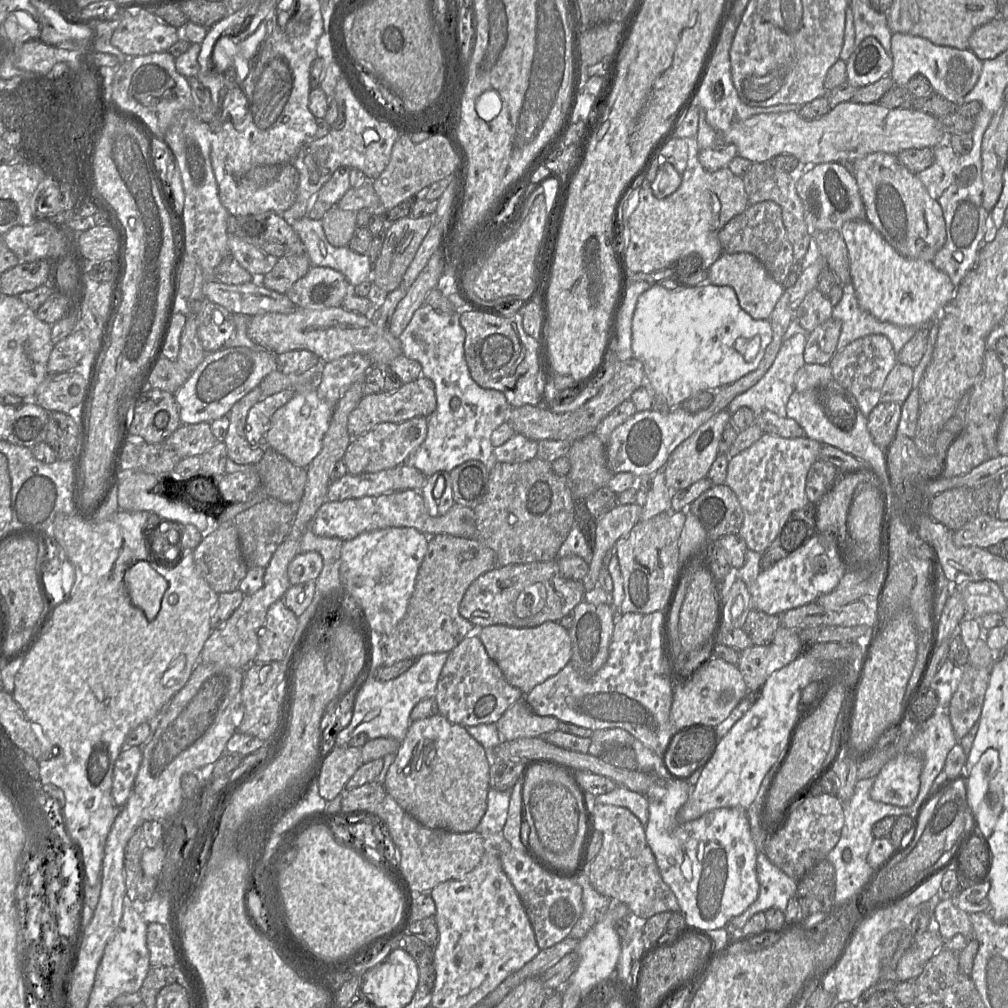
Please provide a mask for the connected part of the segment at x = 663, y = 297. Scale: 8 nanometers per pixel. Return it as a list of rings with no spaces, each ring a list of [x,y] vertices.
[[[665,280],[664,282],[660,282],[660,285],[653,284],[650,289],[639,296],[632,318],[632,351],[634,357],[642,362],[646,378],[650,381],[653,389],[664,397],[670,407],[682,407],[686,400],[699,392],[729,385],[755,371],[763,359],[766,348],[771,341],[772,328],[769,320],[757,320],[746,313],[740,307],[733,288],[729,286],[716,286],[711,283],[687,286],[683,285],[682,282],[673,283],[673,281]]]

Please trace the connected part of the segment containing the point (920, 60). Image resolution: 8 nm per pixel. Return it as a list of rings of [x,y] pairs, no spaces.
[[[901,33],[892,34],[890,54],[893,67],[889,76],[895,85],[905,86],[915,76],[924,76],[933,92],[959,104],[963,104],[963,98],[976,85],[983,65],[983,61],[969,49],[938,46],[925,38]]]

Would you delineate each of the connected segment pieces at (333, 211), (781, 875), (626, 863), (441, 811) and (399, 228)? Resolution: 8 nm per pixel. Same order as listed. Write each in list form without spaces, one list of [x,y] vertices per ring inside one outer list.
[[[335,205],[324,214],[321,222],[324,235],[330,245],[348,246],[357,227],[356,212],[342,210]]]
[[[758,851],[756,872],[759,882],[758,897],[742,914],[734,917],[725,927],[729,934],[741,932],[747,921],[756,913],[765,912],[769,908],[777,908],[784,912],[789,900],[796,894],[798,881],[780,870],[763,851]]]
[[[595,804],[593,810],[594,826],[602,834],[602,845],[586,872],[593,887],[611,901],[625,904],[638,920],[645,921],[661,912],[681,912],[676,896],[661,877],[655,856],[645,836],[645,825],[627,808]]]
[[[437,713],[412,722],[388,768],[383,787],[421,825],[455,833],[474,831],[487,809],[488,752],[467,731]]]
[[[428,214],[419,218],[412,218],[407,215],[387,224],[384,230],[384,240],[380,254],[372,267],[373,284],[387,292],[391,292],[400,286],[408,266],[412,262],[432,223],[433,214]]]

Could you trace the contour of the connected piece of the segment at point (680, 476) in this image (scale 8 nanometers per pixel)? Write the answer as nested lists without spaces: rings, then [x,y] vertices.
[[[727,409],[717,412],[670,454],[662,471],[665,476],[666,485],[671,491],[686,488],[707,477],[712,463],[719,455],[719,444],[724,429],[730,421],[731,414]]]

